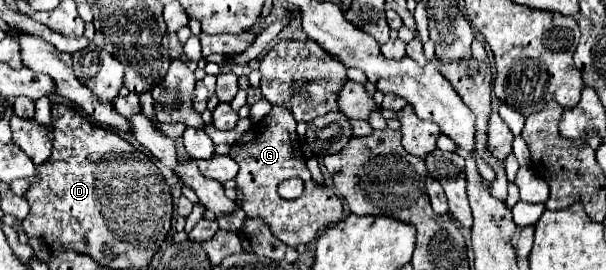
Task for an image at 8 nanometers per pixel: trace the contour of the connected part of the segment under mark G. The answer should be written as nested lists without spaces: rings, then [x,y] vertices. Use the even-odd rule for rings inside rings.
[[[272,107],[272,111],[262,121],[254,123],[252,129],[230,147],[228,155],[240,165],[236,189],[240,193],[240,205],[244,213],[248,217],[264,219],[270,225],[270,231],[282,243],[290,247],[306,245],[314,241],[324,229],[342,219],[342,201],[334,189],[328,185],[318,185],[312,179],[302,155],[296,121],[290,111],[286,111],[286,107]],[[288,177],[300,177],[304,181],[304,193],[298,199],[282,199],[278,195],[278,185]]]

